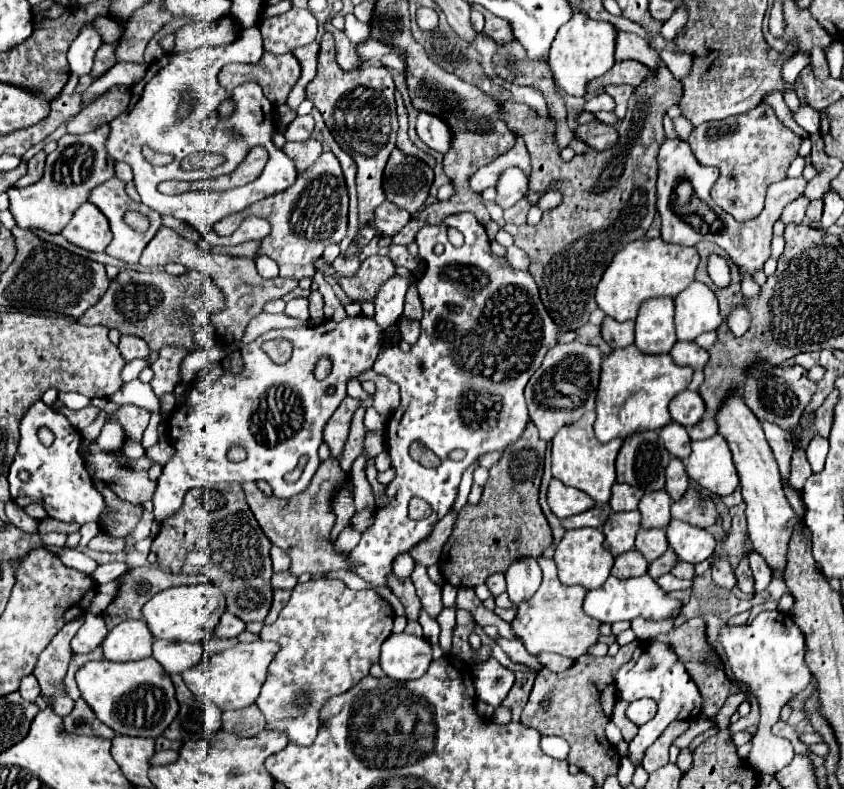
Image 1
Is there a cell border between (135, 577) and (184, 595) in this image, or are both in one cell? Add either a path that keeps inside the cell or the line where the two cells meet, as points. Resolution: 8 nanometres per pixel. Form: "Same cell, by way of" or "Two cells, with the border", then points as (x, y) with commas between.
Two cells, with the border (143, 619), (143, 607), (156, 594), (176, 586), (209, 583)

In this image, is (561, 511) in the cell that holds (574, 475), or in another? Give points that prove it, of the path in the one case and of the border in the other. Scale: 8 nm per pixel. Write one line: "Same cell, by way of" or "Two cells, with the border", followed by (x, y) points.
Two cells, with the border (554, 479), (560, 480), (566, 486), (579, 488), (582, 492), (589, 494), (593, 501), (597, 503)

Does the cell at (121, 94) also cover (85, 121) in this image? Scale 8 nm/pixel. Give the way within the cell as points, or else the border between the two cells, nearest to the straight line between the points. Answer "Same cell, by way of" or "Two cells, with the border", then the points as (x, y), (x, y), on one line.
Same cell, by way of (104, 110)

